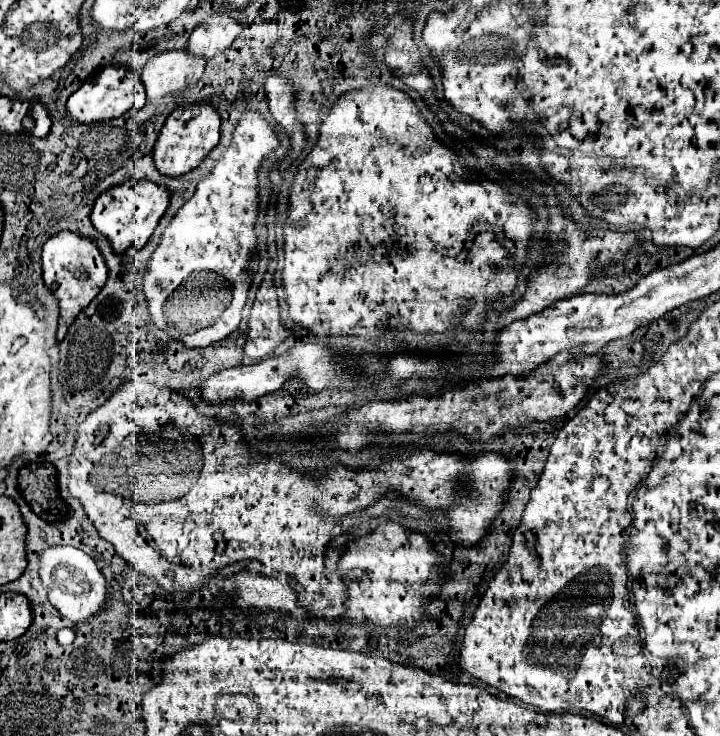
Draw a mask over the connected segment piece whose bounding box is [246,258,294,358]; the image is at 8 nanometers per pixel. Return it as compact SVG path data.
M270 258L265 282L260 288L260 302L252 306L252 314L248 320L248 342L260 342L260 350L252 350L252 344L246 346L248 358L264 358L266 354L274 352L278 346L288 342L294 334L280 322L278 314L278 294L274 286L273 275L277 270L277 261Z

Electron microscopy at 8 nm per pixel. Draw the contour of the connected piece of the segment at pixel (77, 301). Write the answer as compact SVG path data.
M58 232L54 234L42 250L42 276L44 284L54 292L54 296L60 300L60 324L58 324L58 340L62 340L74 324L76 316L88 308L88 304L98 296L98 292L104 288L108 278L108 266L96 246L96 240L90 240L86 236L74 234L74 232Z

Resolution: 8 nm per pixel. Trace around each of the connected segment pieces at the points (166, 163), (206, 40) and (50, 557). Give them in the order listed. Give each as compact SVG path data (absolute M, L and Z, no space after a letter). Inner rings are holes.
M210 102L186 104L174 108L174 112L166 118L160 136L154 146L154 164L166 176L180 176L194 170L202 158L218 144L220 140L220 112Z
M212 14L190 34L188 50L212 58L218 52L226 50L234 38L242 32L242 24L226 14Z
M56 546L40 552L40 578L48 586L48 600L64 616L76 622L88 622L106 606L106 578L96 562L72 546Z

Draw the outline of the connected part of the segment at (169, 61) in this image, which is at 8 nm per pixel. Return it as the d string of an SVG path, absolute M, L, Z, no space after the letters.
M166 50L150 58L142 70L142 82L150 102L160 102L174 92L194 86L202 72L206 60L194 56L188 50Z

